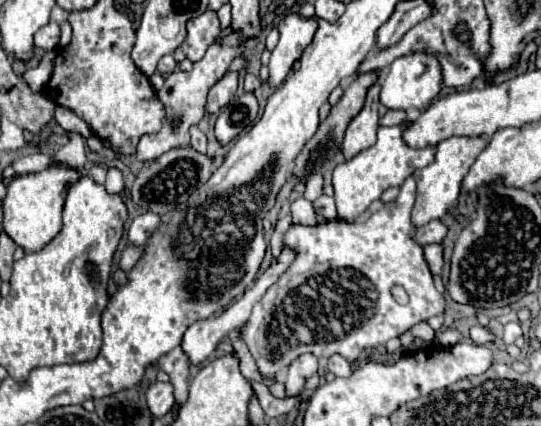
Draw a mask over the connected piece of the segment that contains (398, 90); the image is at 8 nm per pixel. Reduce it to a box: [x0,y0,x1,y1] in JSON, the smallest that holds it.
[380,52,442,110]

